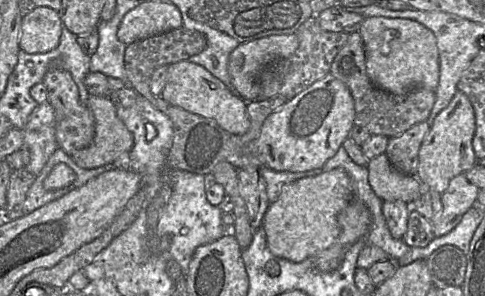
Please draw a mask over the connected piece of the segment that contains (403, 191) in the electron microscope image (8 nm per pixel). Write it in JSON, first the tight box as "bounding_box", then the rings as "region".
{"bounding_box":[367,153,420,203],"region":[[[385,153],[369,160],[367,164],[368,181],[378,198],[382,201],[403,201],[412,203],[418,197],[420,181],[416,176],[397,170]]]}

